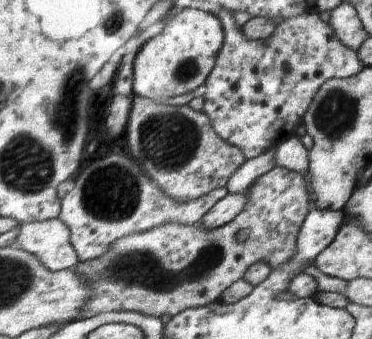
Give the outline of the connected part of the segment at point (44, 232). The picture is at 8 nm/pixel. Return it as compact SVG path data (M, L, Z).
M59 218L50 219L49 221L25 222L18 224L18 226L20 230L16 245L23 251L35 255L52 272L73 269L80 262L70 242L69 228L62 221L59 221Z

